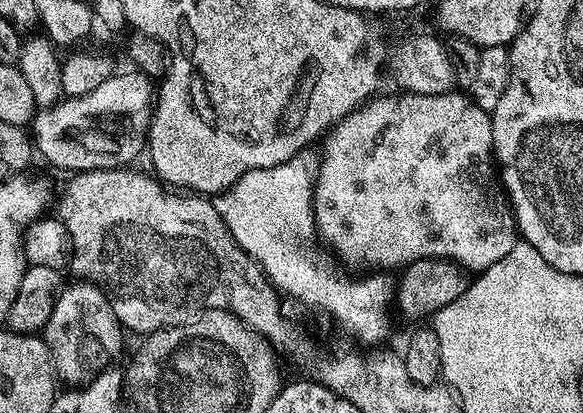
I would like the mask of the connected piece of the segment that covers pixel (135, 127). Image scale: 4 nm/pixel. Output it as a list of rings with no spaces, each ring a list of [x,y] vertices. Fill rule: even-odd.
[[[114,73],[86,95],[66,97],[50,110],[40,111],[31,123],[36,153],[68,172],[116,170],[142,157],[155,109],[155,86],[145,74],[132,73]]]

